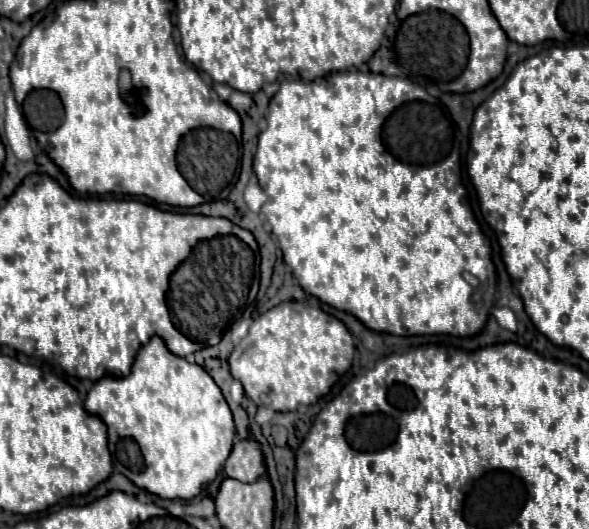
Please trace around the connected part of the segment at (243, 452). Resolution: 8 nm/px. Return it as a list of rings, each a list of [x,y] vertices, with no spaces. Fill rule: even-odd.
[[[254,438],[238,440],[224,464],[224,476],[240,482],[254,482],[266,472],[264,454]]]

